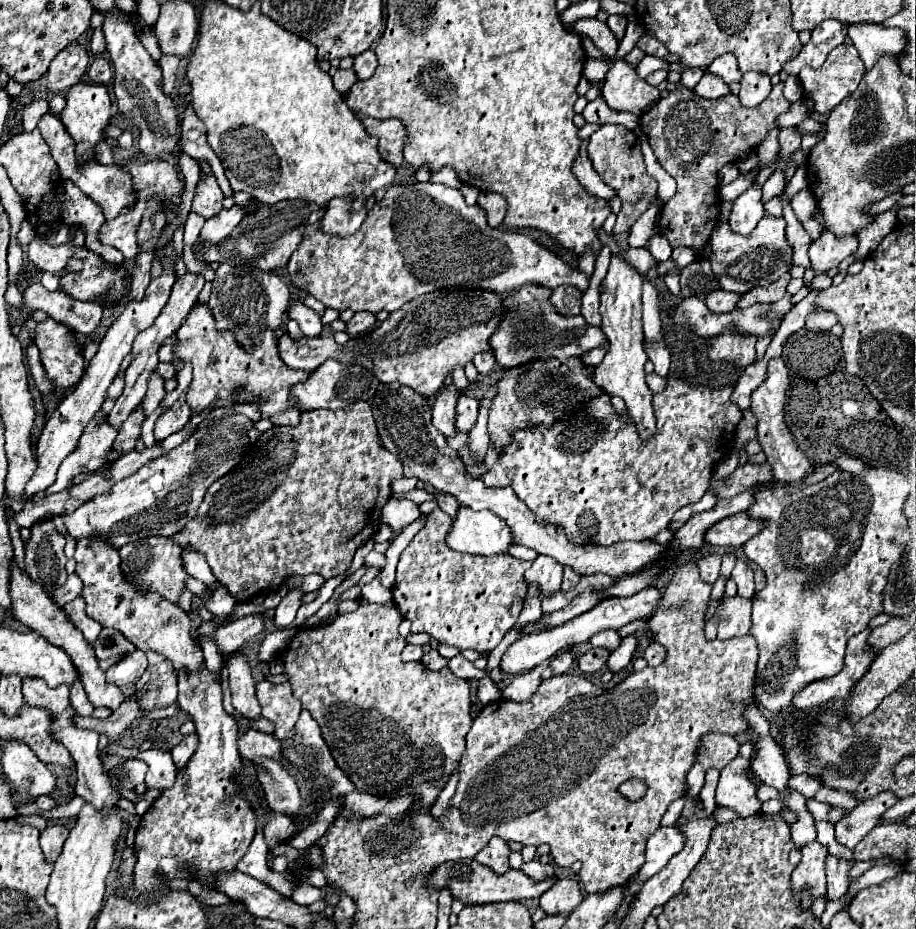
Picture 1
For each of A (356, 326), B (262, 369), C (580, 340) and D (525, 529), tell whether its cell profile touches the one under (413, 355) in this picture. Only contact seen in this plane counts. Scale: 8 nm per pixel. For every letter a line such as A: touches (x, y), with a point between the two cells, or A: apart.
A: touches (366, 331)
B: touches (284, 361)
C: touches (499, 324)
D: touches (407, 387)

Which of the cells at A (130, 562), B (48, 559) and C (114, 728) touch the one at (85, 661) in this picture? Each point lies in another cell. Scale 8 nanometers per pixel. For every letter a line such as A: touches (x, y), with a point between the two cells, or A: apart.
A: apart
B: touches (38, 583)
C: touches (121, 704)

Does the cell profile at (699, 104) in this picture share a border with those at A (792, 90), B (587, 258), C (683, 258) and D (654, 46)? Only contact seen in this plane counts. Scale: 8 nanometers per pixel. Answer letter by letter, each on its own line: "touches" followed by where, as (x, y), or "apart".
A: touches (784, 95)
B: apart
C: touches (687, 247)
D: apart

